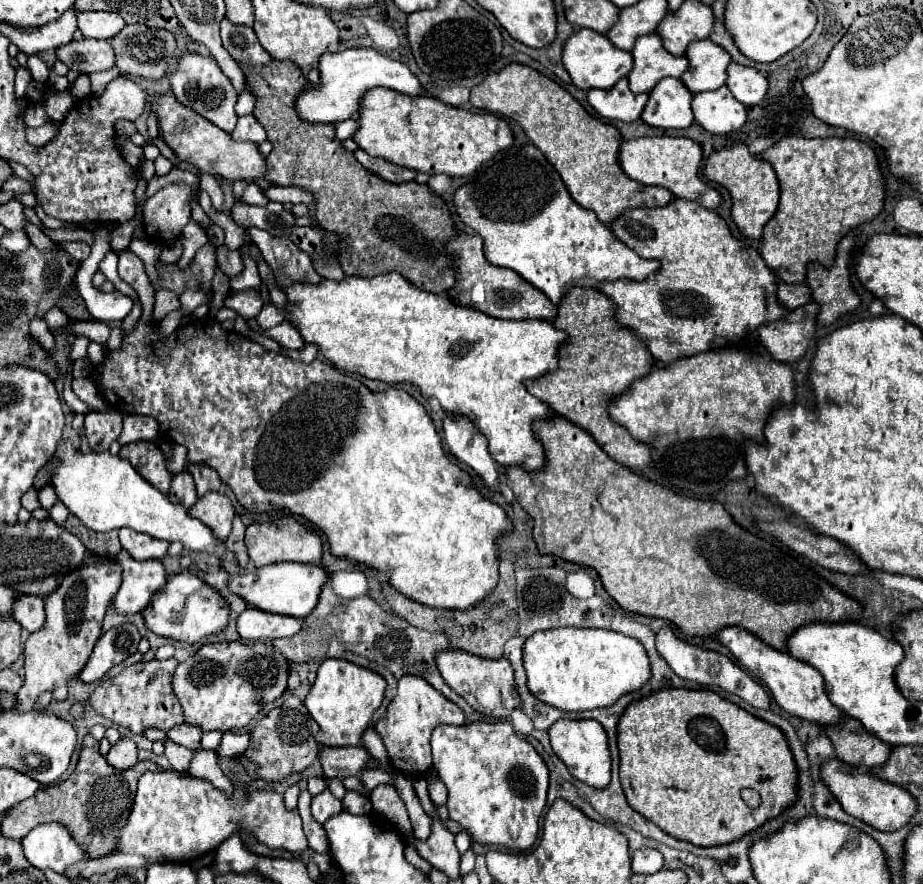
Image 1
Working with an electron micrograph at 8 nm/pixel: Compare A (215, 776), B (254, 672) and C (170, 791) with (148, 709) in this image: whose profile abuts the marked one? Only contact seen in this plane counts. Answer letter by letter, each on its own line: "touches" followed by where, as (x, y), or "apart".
A: apart
B: touches (175, 694)
C: apart

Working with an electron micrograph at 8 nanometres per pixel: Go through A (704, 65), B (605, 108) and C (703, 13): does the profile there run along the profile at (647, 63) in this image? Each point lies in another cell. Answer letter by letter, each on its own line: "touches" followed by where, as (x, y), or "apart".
A: touches (687, 65)
B: touches (631, 90)
C: touches (665, 48)

